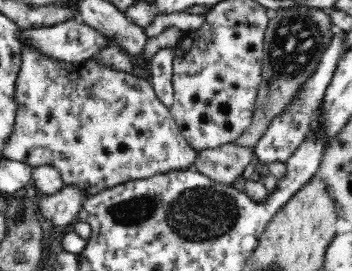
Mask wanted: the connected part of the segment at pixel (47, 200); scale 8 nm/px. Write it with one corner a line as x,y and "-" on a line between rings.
64,184
59,191
43,193
39,200
39,214
53,225
66,226
78,220
87,194
75,184

